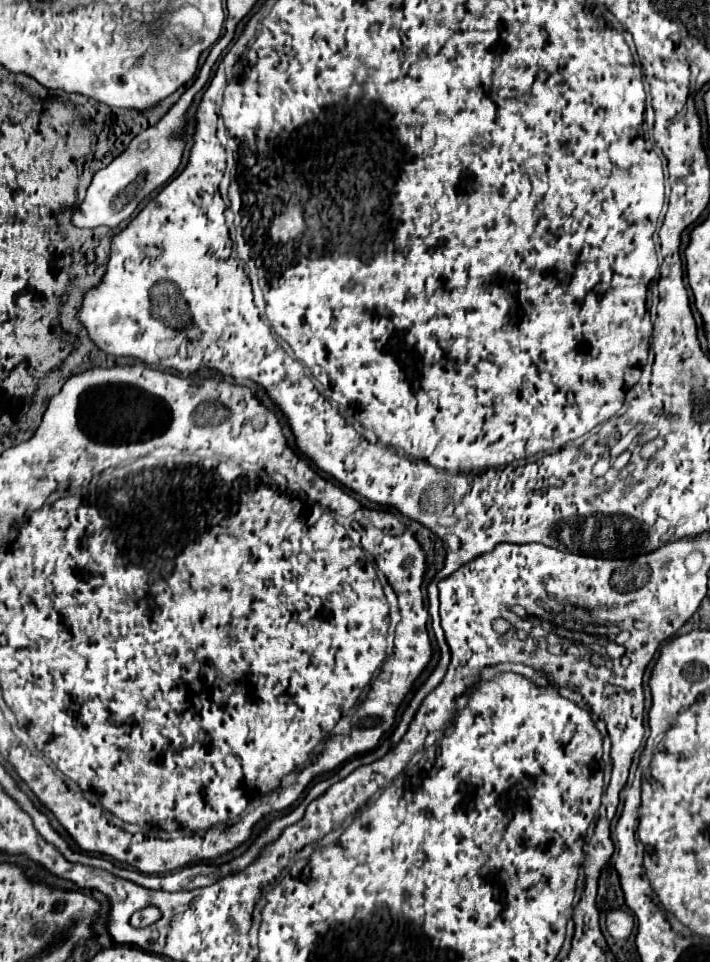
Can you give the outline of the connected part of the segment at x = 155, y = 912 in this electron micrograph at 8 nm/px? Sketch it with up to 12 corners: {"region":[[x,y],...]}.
{"region":[[145,906],[131,916],[130,924],[145,928],[161,918],[161,910]]}

